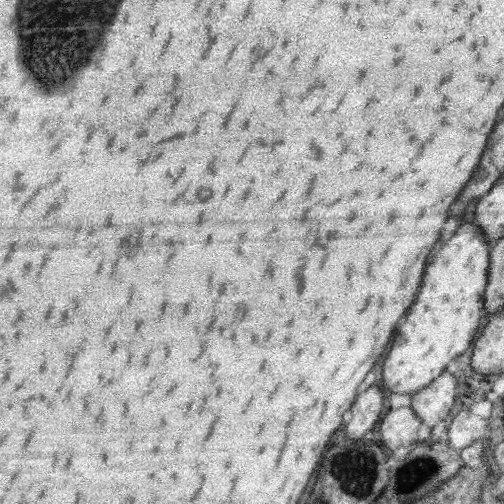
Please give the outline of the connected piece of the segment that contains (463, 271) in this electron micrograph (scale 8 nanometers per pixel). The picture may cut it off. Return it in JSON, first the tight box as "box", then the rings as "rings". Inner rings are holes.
{"box":[381,223,491,395],"rings":[[[464,223],[459,225],[455,234],[439,248],[437,256],[433,256],[431,264],[427,264],[425,274],[421,278],[419,292],[414,297],[405,316],[403,324],[395,326],[391,348],[383,360],[381,366],[381,386],[384,390],[394,392],[395,394],[413,395],[425,388],[430,382],[433,382],[445,366],[455,359],[459,354],[467,350],[477,334],[479,318],[481,318],[481,302],[483,302],[483,290],[487,281],[487,270],[489,268],[488,250],[491,244],[484,237],[480,228],[473,223]]]}

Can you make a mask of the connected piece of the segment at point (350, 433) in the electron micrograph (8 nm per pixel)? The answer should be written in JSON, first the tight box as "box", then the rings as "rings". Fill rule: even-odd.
{"box":[345,385,383,440],"rings":[[[373,385],[367,388],[365,392],[361,392],[353,406],[349,408],[349,412],[353,414],[351,420],[345,424],[345,436],[351,440],[362,438],[366,433],[371,432],[373,424],[379,418],[381,406],[383,406],[383,392],[379,387]]]}

